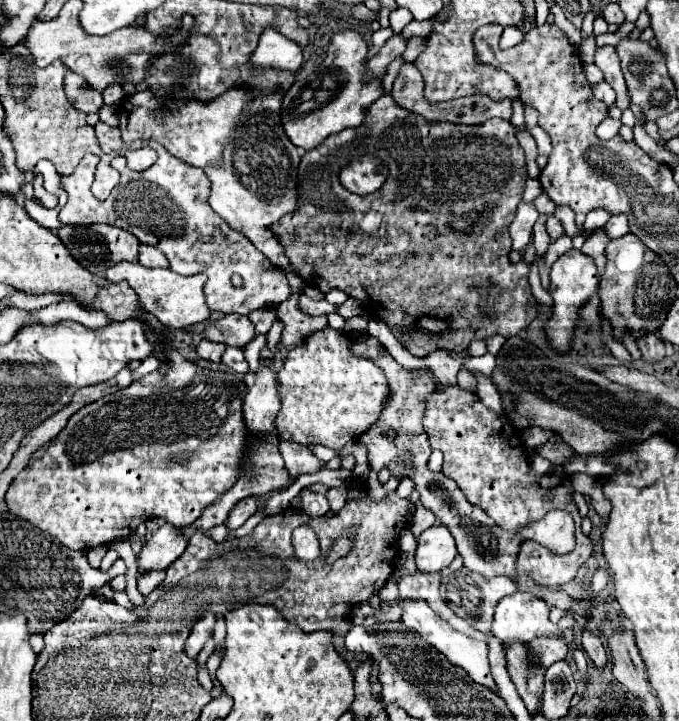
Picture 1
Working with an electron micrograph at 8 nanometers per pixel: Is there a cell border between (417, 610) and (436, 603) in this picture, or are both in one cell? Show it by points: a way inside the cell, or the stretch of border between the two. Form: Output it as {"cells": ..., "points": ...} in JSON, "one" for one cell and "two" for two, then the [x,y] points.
{"cells":"two","points":[[401,598],[426,601],[434,610],[434,613],[440,619],[447,621],[456,631],[489,643]]}

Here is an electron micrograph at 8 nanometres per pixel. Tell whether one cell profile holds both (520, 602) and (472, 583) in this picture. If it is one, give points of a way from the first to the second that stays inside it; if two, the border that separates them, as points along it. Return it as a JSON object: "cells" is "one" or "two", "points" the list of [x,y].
{"cells":"two","points":[[492,637],[490,629],[493,623],[496,605],[501,601],[501,598],[513,595],[515,592],[517,592]]}

